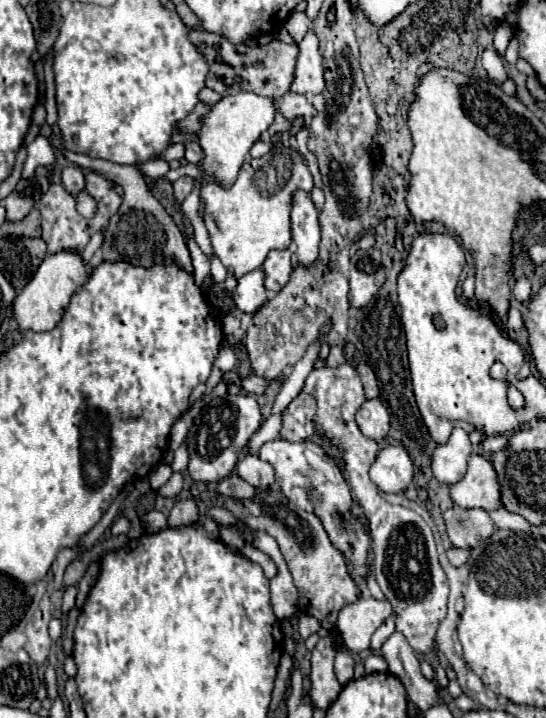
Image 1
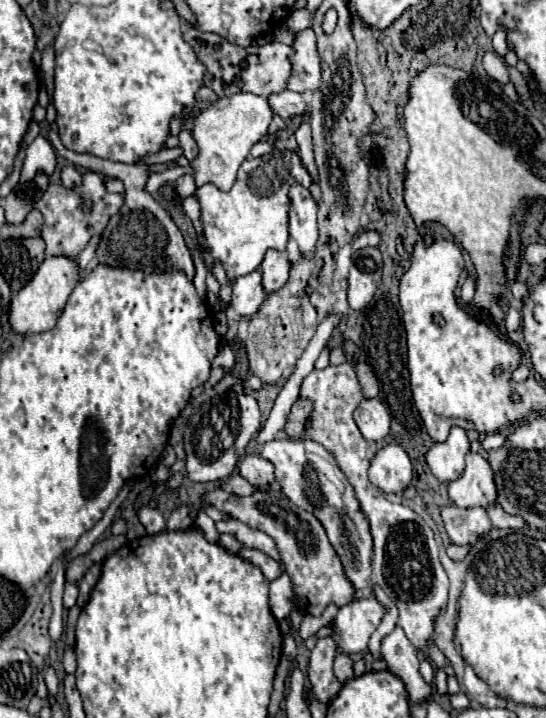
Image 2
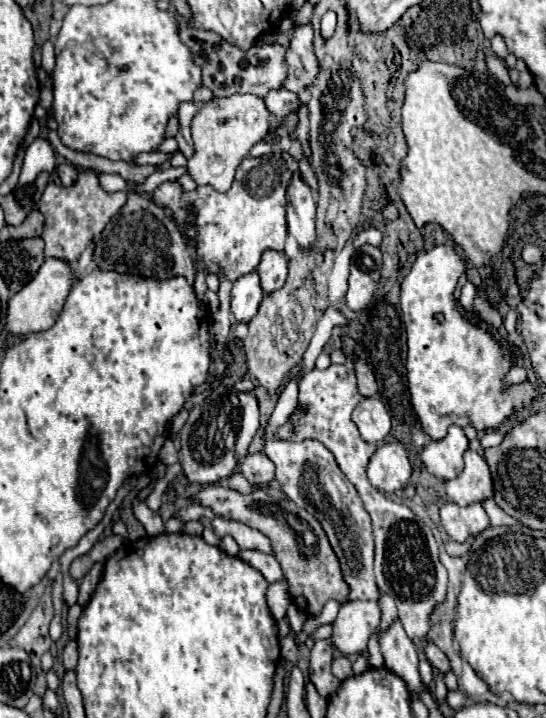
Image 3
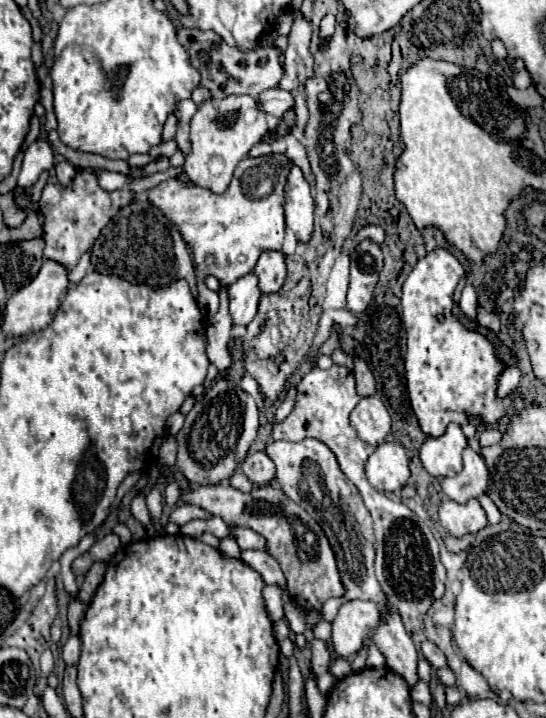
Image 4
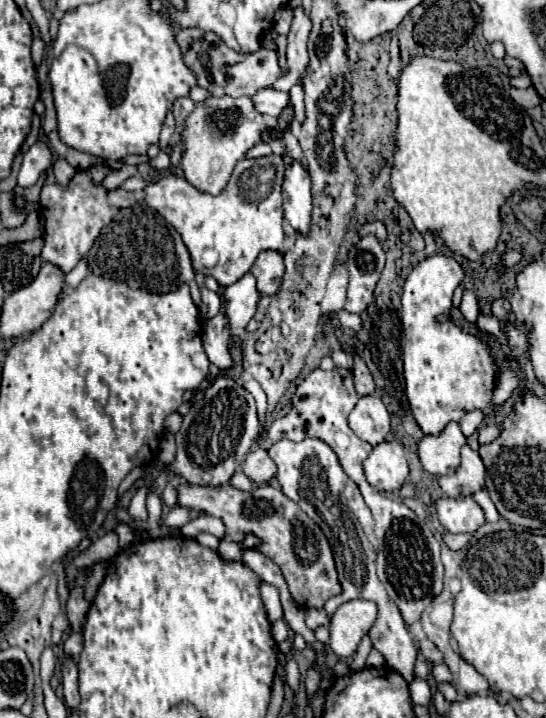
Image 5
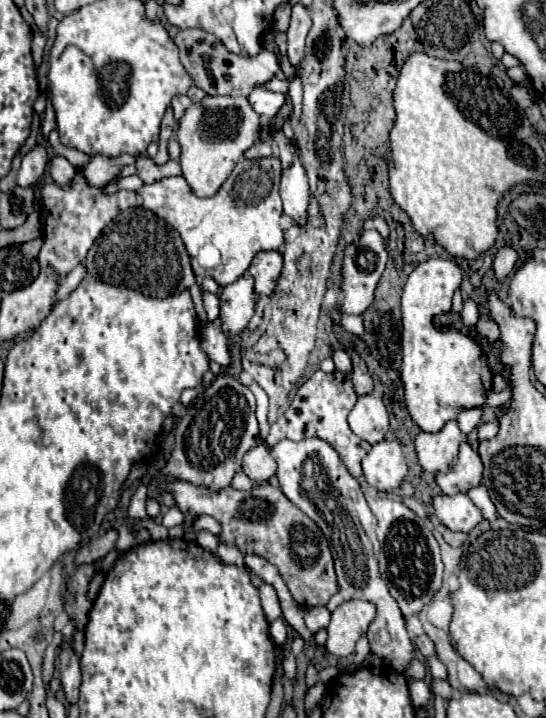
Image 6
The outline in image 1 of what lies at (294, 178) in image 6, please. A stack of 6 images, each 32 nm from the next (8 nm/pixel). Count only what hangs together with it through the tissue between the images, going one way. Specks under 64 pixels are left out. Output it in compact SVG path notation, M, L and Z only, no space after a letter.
M296 192L294 208L292 208L292 240L296 242L296 258L298 266L310 268L318 260L320 250L320 224L318 212L304 192Z

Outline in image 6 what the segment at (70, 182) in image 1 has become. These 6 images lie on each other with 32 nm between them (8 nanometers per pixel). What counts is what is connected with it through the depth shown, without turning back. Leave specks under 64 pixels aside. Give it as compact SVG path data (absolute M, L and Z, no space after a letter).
M56 156L50 160L50 174L56 184L68 186L76 174L76 168L72 168L72 164L68 164L68 160L64 160L62 156Z

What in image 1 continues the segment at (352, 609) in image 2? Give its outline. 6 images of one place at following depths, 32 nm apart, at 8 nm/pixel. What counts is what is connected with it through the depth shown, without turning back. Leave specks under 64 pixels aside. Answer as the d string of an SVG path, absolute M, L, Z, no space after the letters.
M372 596L360 598L340 610L336 622L336 636L340 644L350 652L362 652L370 648L370 638L376 628L392 614L392 604L376 600Z

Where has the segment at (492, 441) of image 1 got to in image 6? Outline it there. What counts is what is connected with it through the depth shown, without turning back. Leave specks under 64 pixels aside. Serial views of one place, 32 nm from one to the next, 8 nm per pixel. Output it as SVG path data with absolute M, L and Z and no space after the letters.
M488 422L488 424L480 424L478 428L478 436L480 440L492 440L498 434L498 422Z

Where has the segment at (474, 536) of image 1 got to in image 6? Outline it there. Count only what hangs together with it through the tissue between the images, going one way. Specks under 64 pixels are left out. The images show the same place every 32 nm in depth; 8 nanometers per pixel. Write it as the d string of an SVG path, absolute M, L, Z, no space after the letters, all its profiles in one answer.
M468 494L456 496L436 496L432 500L438 520L452 532L470 532L476 528L484 516L478 506L468 498Z

